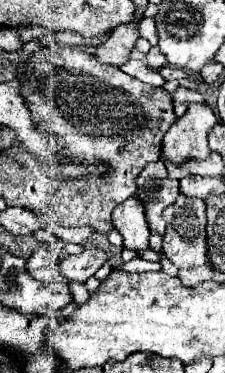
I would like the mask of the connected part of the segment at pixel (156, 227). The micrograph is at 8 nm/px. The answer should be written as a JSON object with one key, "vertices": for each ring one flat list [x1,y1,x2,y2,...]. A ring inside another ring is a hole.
{"vertices":[[156,161,144,167,144,171,138,177,138,191,136,195,142,199,146,207,146,219,150,225,150,231,156,235,164,235,166,221,162,219,162,213,168,205,172,205,180,191,178,191,178,181,168,179,166,167]]}

